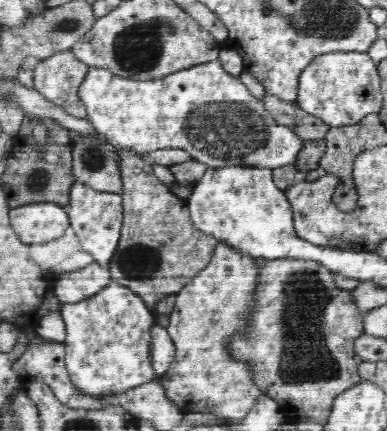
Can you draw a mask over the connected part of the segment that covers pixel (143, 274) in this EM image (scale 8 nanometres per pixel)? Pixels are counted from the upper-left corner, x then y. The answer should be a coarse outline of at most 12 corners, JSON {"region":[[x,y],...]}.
{"region":[[118,150],[123,224],[107,268],[150,309],[213,259],[144,155]]}

